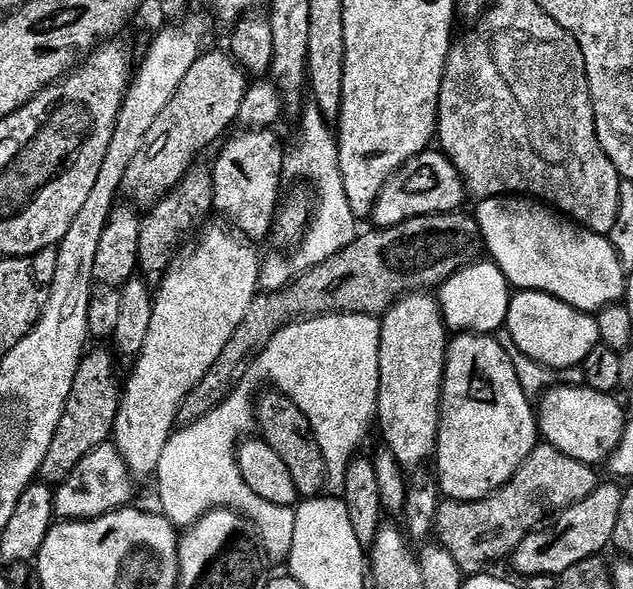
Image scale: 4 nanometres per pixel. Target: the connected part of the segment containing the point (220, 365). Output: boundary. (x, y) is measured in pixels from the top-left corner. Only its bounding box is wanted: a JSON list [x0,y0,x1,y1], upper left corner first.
[179,213,481,424]

